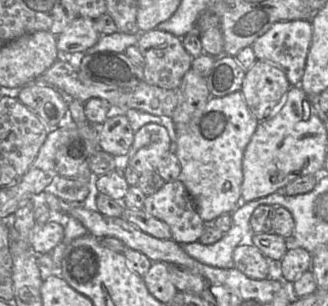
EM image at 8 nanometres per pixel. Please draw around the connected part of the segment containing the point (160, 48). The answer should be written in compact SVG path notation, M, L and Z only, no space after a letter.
M158 29L140 33L137 47L145 59L147 84L177 90L193 57L184 48L182 39Z

